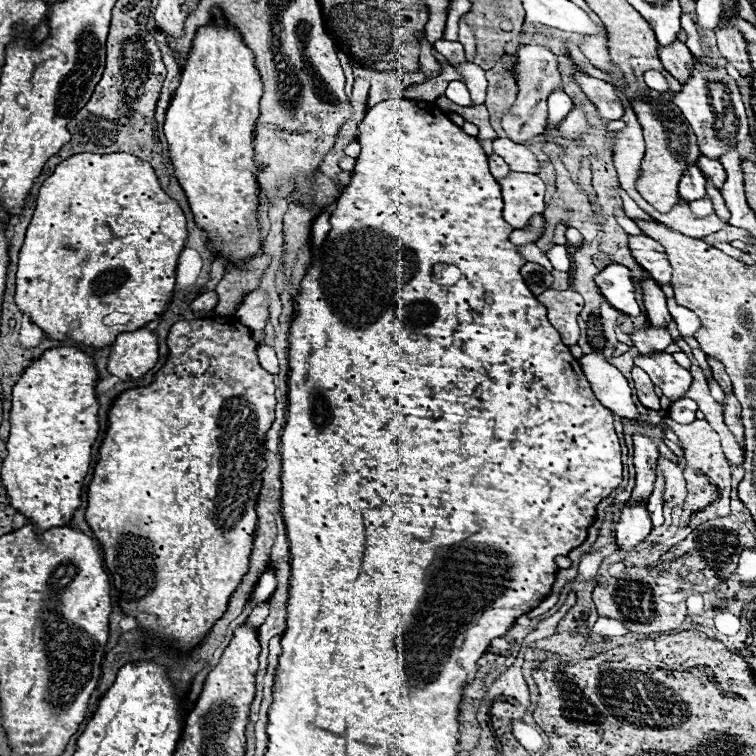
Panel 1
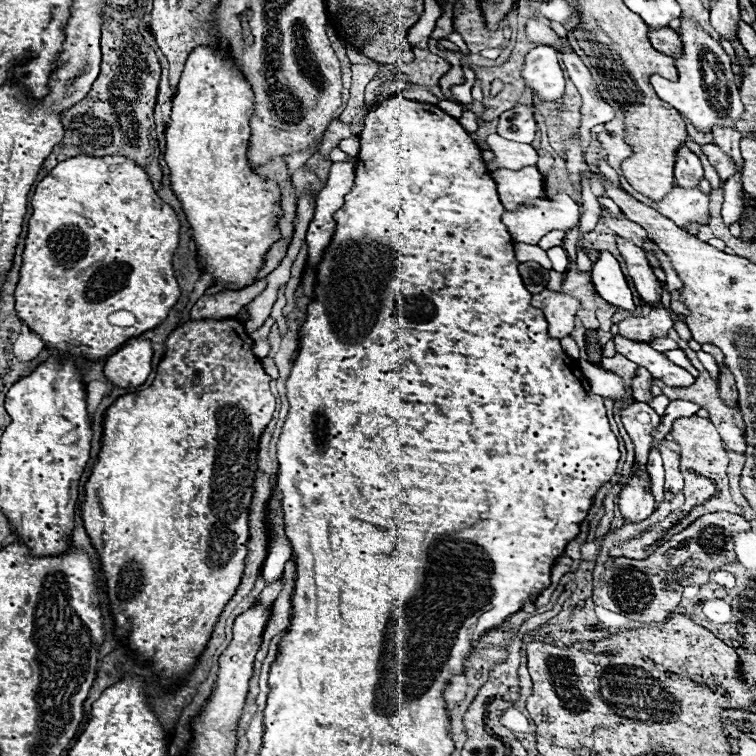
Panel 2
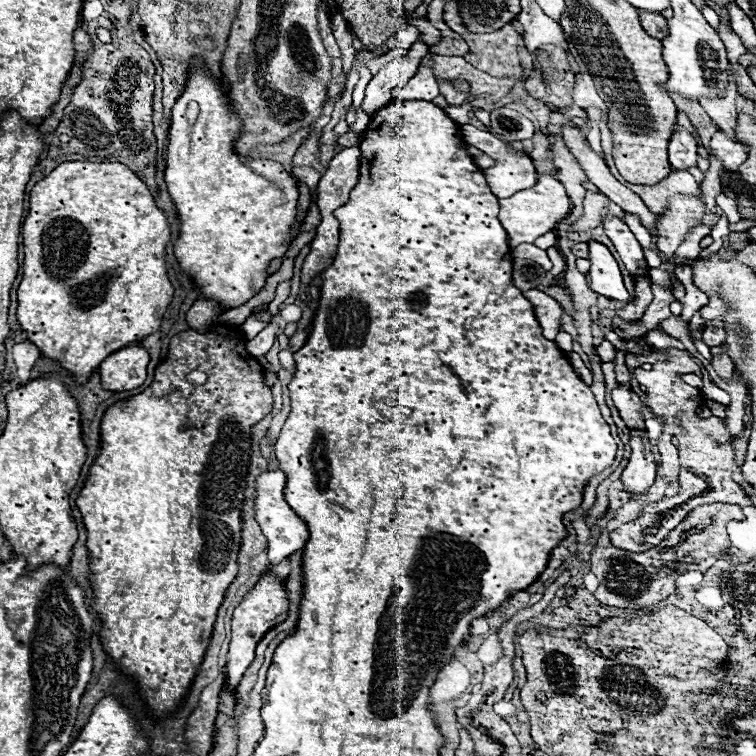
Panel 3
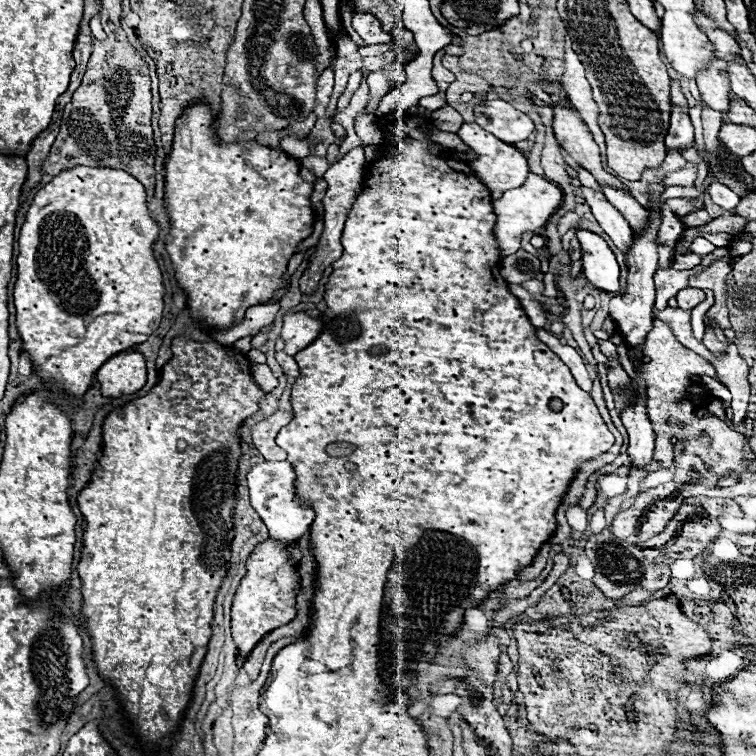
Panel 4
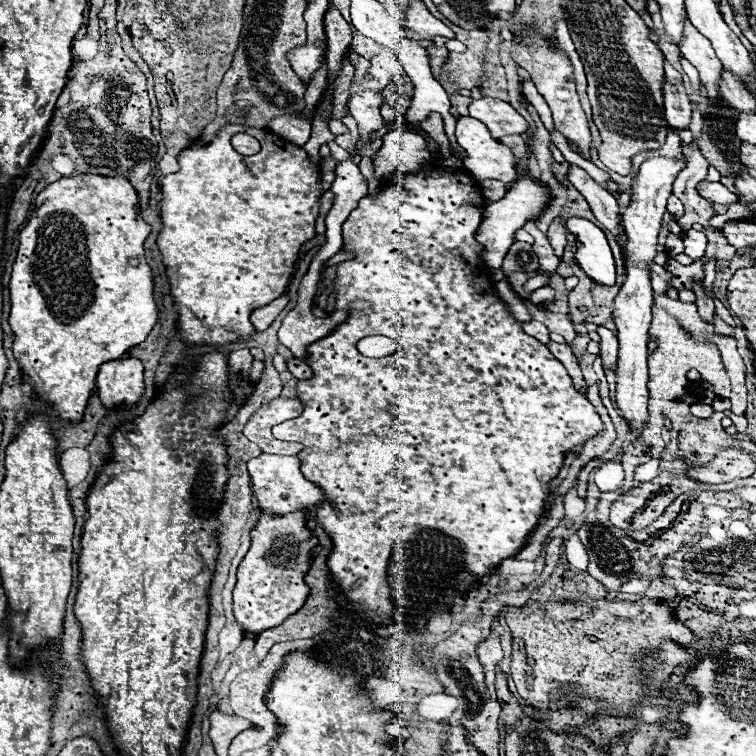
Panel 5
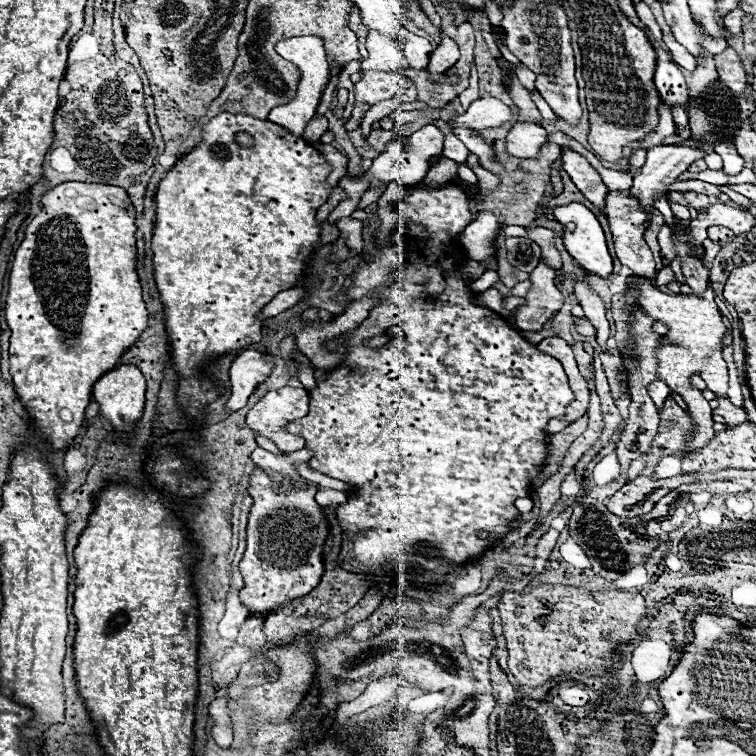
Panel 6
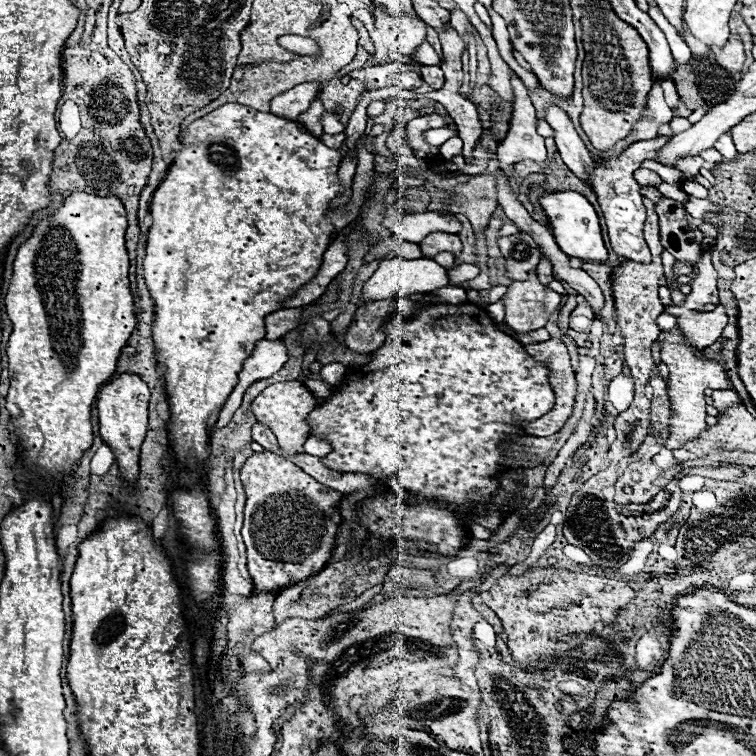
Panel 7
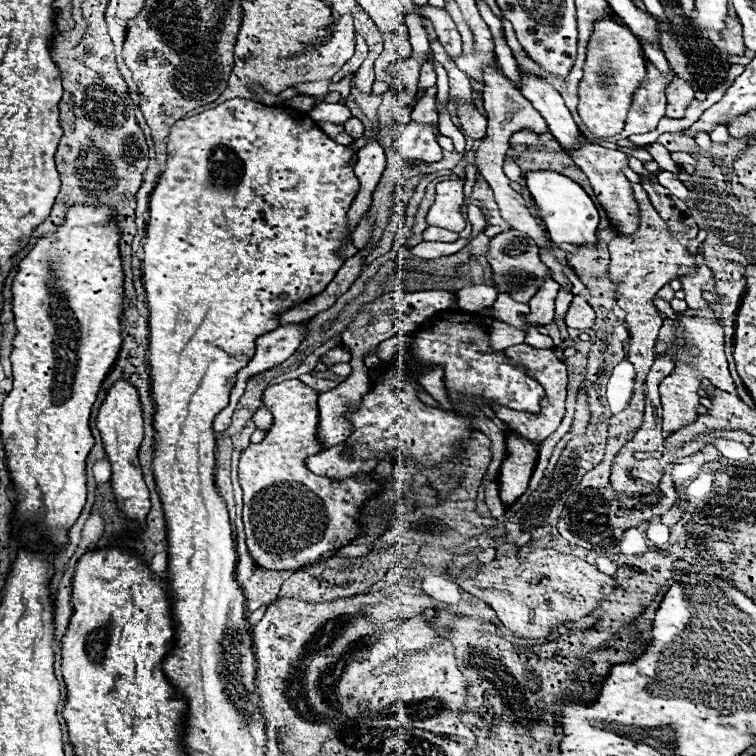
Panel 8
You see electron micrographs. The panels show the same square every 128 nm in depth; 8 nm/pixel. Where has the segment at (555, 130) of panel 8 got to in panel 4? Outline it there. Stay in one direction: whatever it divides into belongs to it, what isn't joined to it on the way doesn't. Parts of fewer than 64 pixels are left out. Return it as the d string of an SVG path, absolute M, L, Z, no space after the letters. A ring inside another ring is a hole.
M582 188L582 194L586 198L586 202L592 208L592 214L596 216L598 224L604 228L604 232L612 238L614 246L618 250L622 250L624 254L628 254L630 244L634 244L634 232L628 226L628 222L622 218L622 214L604 198L602 192L594 192L590 188Z

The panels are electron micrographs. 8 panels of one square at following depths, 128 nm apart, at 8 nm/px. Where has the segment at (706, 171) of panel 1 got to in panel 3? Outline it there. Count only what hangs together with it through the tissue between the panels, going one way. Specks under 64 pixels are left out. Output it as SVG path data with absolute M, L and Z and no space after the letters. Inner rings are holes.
M716 132L710 140L710 154L714 158L718 158L726 170L736 172L740 168L740 164L746 160L746 146L738 140L730 140L728 136L724 136L722 132Z

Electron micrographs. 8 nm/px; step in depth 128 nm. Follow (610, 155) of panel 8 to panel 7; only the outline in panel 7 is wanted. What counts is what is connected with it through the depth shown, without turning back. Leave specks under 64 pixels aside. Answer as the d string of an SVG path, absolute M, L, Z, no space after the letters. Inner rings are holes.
M662 136L654 138L654 140L642 140L642 142L634 142L630 148L626 148L620 158L612 158L612 160L602 160L604 166L596 164L596 170L592 174L592 188L598 196L600 208L604 212L606 218L606 226L608 226L608 234L610 234L610 244L614 248L614 252L622 258L622 260L632 260L632 262L642 262L642 264L650 264L652 256L650 250L642 238L642 228L644 228L644 220L646 220L646 208L643 204L643 196L640 193L640 185L637 184L632 174L634 170L640 168L640 162L656 158L656 150L664 146Z

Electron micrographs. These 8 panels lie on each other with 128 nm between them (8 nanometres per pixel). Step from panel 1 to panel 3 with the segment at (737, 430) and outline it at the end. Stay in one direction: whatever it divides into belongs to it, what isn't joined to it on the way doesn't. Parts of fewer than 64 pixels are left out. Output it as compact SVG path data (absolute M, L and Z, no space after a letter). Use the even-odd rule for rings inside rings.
M716 346L716 348L710 348L712 352L712 366L716 368L716 372L720 374L720 378L724 380L730 380L732 374L734 374L734 364L730 360L730 356L726 354L724 346Z

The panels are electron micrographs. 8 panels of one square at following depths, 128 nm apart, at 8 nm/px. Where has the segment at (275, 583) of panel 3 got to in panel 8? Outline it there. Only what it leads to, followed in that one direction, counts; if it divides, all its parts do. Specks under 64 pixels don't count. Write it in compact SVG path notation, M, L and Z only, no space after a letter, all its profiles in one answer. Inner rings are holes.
M286 380L274 386L268 386L262 396L262 406L274 416L274 424L266 438L260 444L250 444L240 454L238 464L238 478L244 490L244 532L248 552L260 568L268 570L296 570L314 564L316 560L326 560L332 550L338 550L350 540L360 534L358 514L362 504L372 498L380 490L380 482L376 482L374 474L368 476L354 476L348 480L330 480L330 478L316 478L306 464L304 458L320 452L320 444L316 438L318 428L318 406L316 406L318 392L302 384L300 380Z

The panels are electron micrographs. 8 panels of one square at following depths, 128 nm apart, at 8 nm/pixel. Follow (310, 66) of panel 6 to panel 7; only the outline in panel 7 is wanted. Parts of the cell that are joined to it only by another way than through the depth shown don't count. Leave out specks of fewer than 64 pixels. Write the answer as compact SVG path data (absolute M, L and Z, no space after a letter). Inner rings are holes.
M285 35L278 38L278 44L296 56L320 56L320 46L308 37ZM306 82L300 86L294 86L292 90L280 94L270 102L270 112L276 116L284 116L288 120L298 120L300 114L304 114L310 104L318 98L320 82Z

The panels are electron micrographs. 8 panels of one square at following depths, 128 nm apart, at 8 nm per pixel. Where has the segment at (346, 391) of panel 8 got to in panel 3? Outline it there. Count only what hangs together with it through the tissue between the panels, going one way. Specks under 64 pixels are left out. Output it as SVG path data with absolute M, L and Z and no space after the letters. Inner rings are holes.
M280 470L264 472L258 476L256 482L258 482L256 520L258 520L264 536L268 538L268 562L270 562L270 566L276 566L284 558L292 556L292 552L304 548L304 544L308 540L308 528L284 500L284 486L286 486L284 472L280 472Z

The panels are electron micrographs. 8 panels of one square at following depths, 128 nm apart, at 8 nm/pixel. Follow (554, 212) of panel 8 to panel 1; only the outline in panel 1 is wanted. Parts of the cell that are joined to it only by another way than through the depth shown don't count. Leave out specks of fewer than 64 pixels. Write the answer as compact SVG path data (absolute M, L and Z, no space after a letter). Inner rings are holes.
M610 264L606 266L596 278L596 284L604 298L620 312L628 316L638 316L640 306L634 300L634 280L630 276L630 270L622 264Z

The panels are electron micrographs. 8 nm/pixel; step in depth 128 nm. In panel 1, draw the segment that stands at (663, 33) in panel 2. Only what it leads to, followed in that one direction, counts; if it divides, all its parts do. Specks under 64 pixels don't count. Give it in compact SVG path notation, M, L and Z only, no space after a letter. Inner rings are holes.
M676 40L670 46L658 46L658 56L660 56L664 68L676 80L680 80L680 84L688 82L688 78L694 72L694 56L690 54L690 50L686 48L684 42Z

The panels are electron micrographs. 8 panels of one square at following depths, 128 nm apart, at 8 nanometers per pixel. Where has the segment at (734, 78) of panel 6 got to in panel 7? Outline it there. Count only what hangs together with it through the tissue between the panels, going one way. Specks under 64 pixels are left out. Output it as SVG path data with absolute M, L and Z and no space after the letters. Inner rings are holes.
M730 36L730 40L726 42L724 48L712 46L714 54L716 54L716 62L720 64L720 68L724 68L730 76L736 76L742 72L744 66L744 46L740 42L738 36Z

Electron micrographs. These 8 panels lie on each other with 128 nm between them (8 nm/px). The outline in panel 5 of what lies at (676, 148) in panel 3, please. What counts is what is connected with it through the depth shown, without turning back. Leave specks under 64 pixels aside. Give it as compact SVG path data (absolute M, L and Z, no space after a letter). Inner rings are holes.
M664 80L664 108L666 108L666 120L668 126L676 132L684 130L690 126L692 120L692 110L690 110L690 100L684 92L684 84L676 82L670 84Z

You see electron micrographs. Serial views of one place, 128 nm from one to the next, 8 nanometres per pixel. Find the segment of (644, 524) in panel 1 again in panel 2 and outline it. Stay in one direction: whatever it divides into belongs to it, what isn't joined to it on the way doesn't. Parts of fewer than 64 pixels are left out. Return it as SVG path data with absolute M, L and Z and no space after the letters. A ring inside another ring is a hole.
M632 468L632 476L618 500L624 522L642 522L654 512L654 496L650 486L650 476L638 468Z

